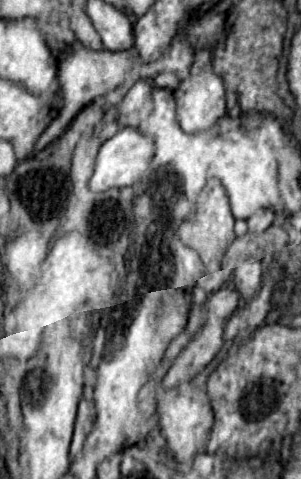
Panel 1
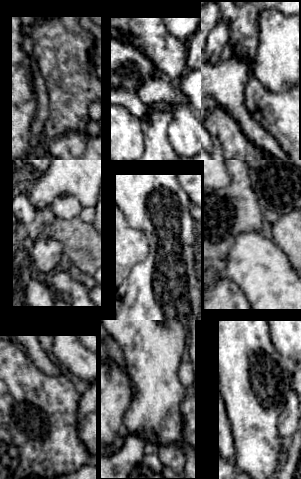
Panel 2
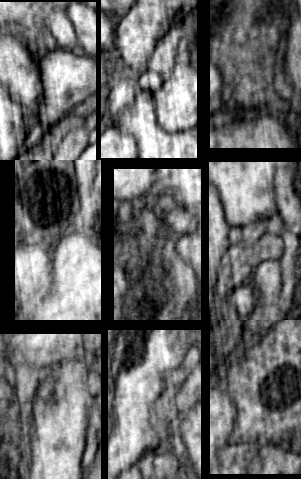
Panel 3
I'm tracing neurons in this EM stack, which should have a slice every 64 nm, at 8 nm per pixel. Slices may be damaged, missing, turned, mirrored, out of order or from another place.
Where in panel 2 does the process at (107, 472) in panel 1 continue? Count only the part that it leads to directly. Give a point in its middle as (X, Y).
(171, 456)

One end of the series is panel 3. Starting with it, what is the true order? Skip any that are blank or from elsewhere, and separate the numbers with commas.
3, 1, 2

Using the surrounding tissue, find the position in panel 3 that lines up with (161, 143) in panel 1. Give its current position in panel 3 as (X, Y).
(143, 144)

